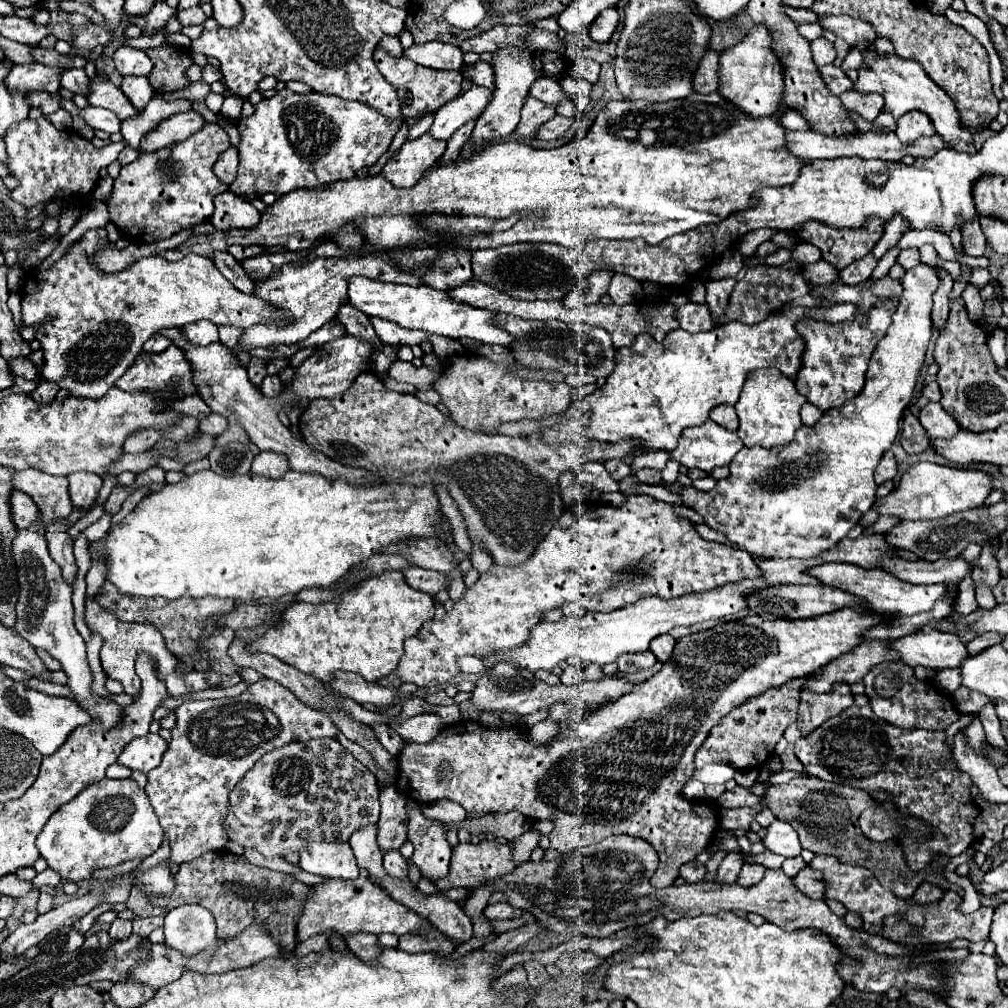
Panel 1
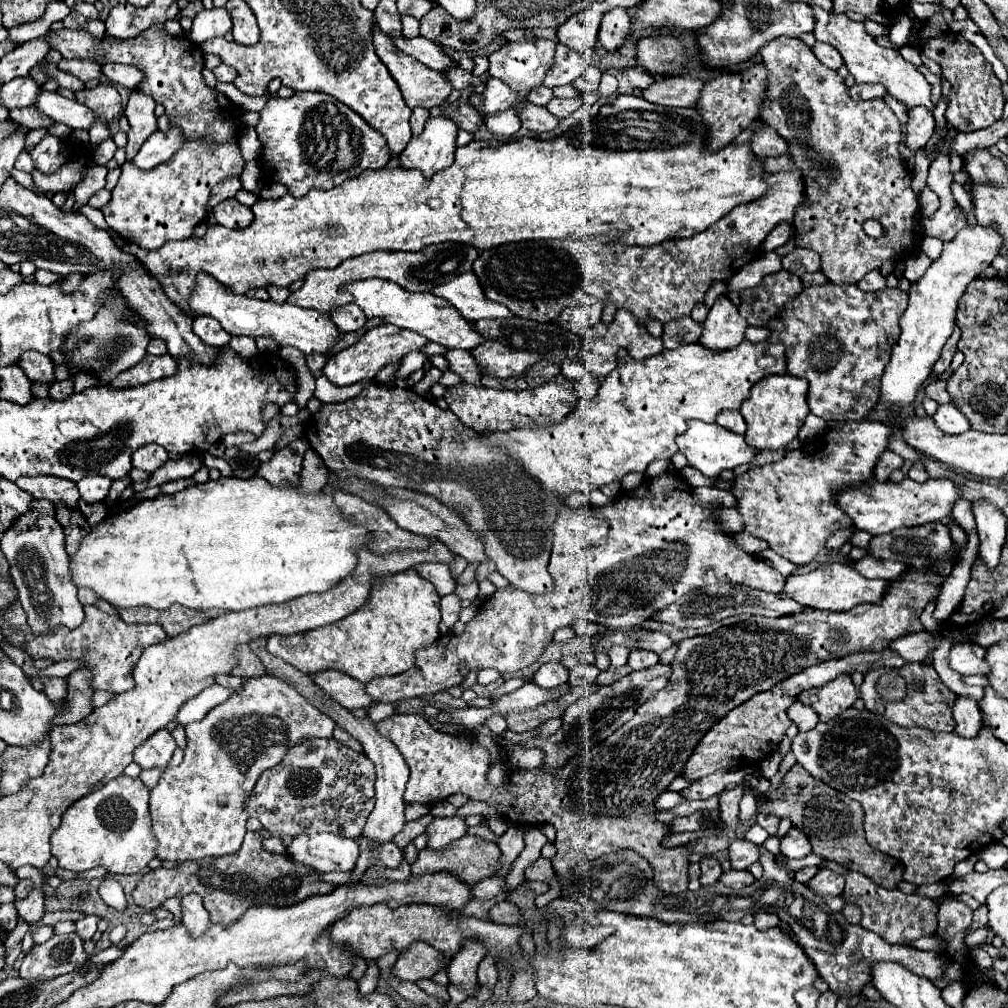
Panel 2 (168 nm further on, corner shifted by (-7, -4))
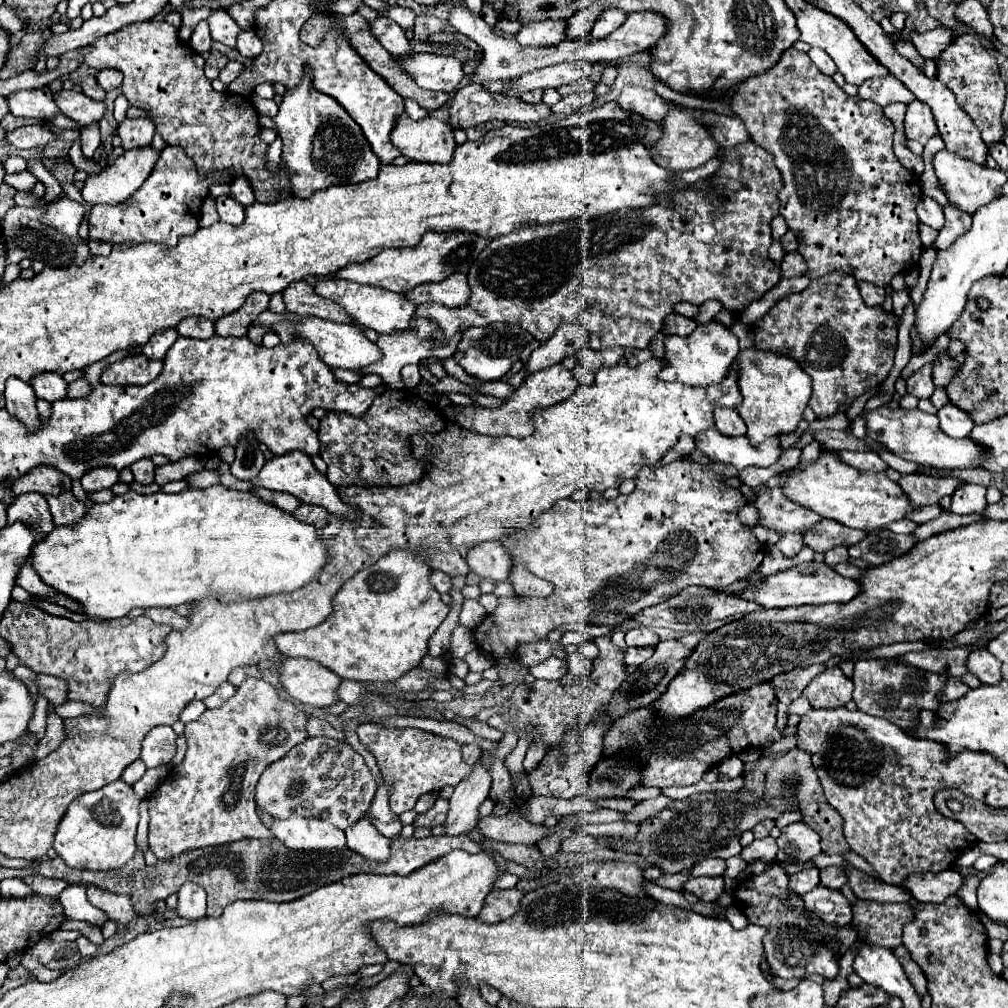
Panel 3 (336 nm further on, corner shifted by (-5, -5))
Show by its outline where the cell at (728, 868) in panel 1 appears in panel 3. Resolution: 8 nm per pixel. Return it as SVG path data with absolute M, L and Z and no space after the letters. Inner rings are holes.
M767 836L763 840L753 840L747 848L743 848L741 858L745 862L753 862L753 860L761 860L761 862L773 862L777 854L777 844L775 838Z

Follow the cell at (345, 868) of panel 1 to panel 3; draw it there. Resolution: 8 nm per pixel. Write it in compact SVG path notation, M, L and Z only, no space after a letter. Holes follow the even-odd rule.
M291 816L287 820L273 820L269 830L291 850L341 850L345 846L345 832L333 824L327 824L327 820Z

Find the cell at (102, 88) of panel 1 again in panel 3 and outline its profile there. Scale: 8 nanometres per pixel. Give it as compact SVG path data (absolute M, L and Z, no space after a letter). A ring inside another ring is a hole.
M61 90L53 94L55 104L59 106L59 112L67 118L75 120L81 126L89 126L93 122L99 122L105 114L105 104L89 100L83 92L75 90Z

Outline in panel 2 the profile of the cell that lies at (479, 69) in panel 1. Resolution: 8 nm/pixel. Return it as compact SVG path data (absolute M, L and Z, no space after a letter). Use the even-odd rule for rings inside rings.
M453 67L451 71L445 71L445 75L449 77L449 81L453 83L455 89L465 89L469 85L479 85L479 83L485 83L487 81L487 79L477 77L475 73L469 73L469 71L461 69L461 67Z

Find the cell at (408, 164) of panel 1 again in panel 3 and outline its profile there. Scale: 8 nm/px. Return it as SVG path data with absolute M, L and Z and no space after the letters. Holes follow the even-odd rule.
M401 114L391 130L391 142L413 162L439 162L447 164L455 150L453 128L433 116L423 120L411 120Z

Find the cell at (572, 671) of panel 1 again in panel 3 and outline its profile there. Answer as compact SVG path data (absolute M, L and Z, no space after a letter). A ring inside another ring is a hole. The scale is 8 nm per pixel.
M573 652L573 654L567 654L567 666L569 666L569 672L573 676L589 676L591 672L591 662L581 654L581 652Z

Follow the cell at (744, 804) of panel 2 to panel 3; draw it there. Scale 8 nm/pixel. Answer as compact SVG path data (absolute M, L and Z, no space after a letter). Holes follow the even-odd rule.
M729 756L729 758L721 760L717 768L721 774L727 774L729 778L737 778L743 774L743 762L737 756Z

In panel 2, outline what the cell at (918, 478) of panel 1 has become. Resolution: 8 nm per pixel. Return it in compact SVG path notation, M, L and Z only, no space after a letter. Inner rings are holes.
M905 477L901 483L873 481L871 485L845 489L837 495L837 505L853 519L857 529L871 531L871 535L881 535L901 527L915 527L947 519L951 517L955 501L961 497L961 487L947 477L929 477L925 483Z

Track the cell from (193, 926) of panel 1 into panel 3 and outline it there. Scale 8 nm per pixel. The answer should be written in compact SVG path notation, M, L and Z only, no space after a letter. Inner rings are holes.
M187 882L179 890L179 904L177 914L189 920L205 918L205 892L199 884Z

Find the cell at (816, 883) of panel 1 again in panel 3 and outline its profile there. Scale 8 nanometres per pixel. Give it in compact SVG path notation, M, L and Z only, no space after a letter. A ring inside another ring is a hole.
M829 866L821 870L821 886L827 886L831 890L841 890L847 884L847 874L839 866Z

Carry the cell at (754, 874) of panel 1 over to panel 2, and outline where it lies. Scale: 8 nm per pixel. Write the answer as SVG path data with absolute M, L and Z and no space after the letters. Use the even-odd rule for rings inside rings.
M731 869L731 871L723 873L719 881L725 883L725 885L729 885L735 891L741 891L741 889L749 887L751 883L755 883L755 877L749 871L735 871L735 869Z

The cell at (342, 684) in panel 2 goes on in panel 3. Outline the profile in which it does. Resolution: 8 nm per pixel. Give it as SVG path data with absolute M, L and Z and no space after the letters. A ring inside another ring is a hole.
M285 658L279 668L279 682L301 704L331 706L339 700L337 688L341 678L313 660Z

